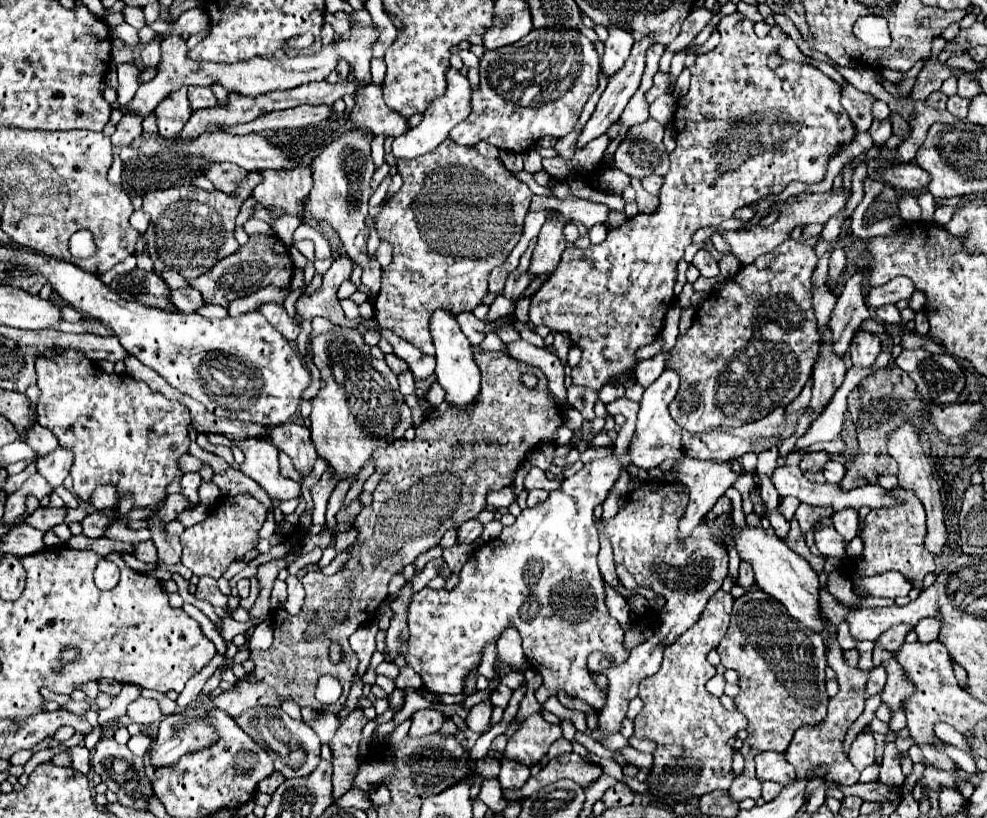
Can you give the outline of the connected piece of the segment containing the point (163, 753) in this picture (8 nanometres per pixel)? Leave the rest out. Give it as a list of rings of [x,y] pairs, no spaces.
[[[188,705],[182,713],[174,713],[168,715],[160,721],[160,729],[156,739],[152,741],[150,747],[150,761],[154,763],[154,767],[170,767],[174,765],[182,755],[188,753],[196,753],[196,751],[204,751],[210,749],[212,745],[216,745],[218,735],[216,729],[212,727],[212,721],[208,719],[208,709],[204,705]]]

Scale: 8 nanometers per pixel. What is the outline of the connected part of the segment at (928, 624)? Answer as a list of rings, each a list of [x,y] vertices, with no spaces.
[[[928,617],[928,619],[922,619],[922,621],[914,627],[914,631],[918,633],[918,641],[920,641],[920,643],[930,643],[930,641],[938,639],[940,627],[938,627],[936,619]]]

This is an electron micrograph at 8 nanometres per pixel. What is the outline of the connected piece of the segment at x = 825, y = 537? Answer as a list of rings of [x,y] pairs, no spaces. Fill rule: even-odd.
[[[822,527],[814,537],[816,537],[816,547],[822,556],[844,558],[845,544],[834,527]]]

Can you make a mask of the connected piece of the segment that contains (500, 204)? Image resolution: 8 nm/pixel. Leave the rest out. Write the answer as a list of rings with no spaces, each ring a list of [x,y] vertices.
[[[446,139],[444,143],[440,143],[440,147],[436,147],[432,153],[428,155],[420,155],[416,159],[408,159],[408,161],[400,161],[398,163],[398,173],[404,179],[402,189],[382,207],[378,219],[376,219],[376,231],[380,235],[382,241],[388,241],[394,247],[392,253],[392,263],[384,269],[382,273],[382,287],[378,291],[378,297],[374,301],[374,319],[378,323],[380,329],[390,329],[394,335],[402,337],[404,341],[412,343],[414,347],[418,347],[422,353],[426,355],[434,355],[434,343],[432,343],[432,335],[430,335],[430,319],[434,315],[434,311],[438,309],[446,309],[452,315],[458,315],[462,311],[474,311],[484,295],[488,293],[488,275],[494,267],[498,267],[500,263],[506,261],[506,257],[510,255],[510,251],[516,247],[516,243],[522,237],[522,227],[524,227],[524,217],[528,213],[528,205],[530,205],[530,197],[532,191],[528,189],[526,183],[518,181],[508,169],[504,169],[504,165],[500,163],[500,159],[486,159],[482,157],[474,147],[464,147],[454,143],[452,139]]]

